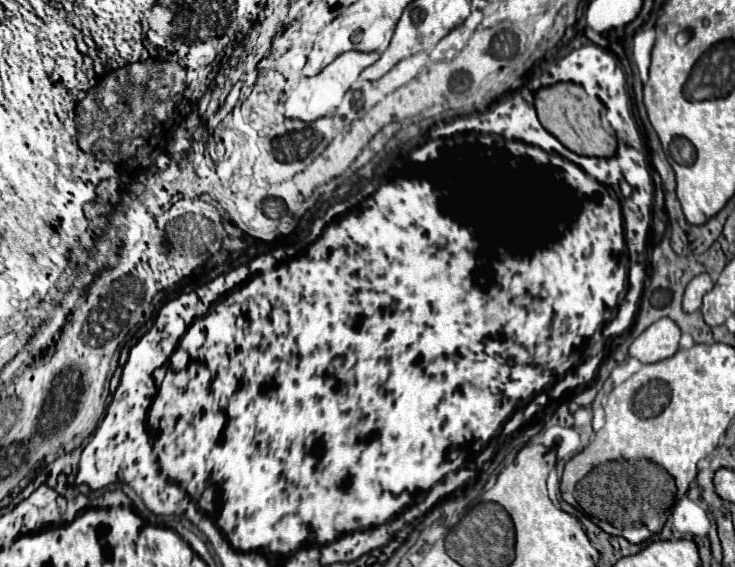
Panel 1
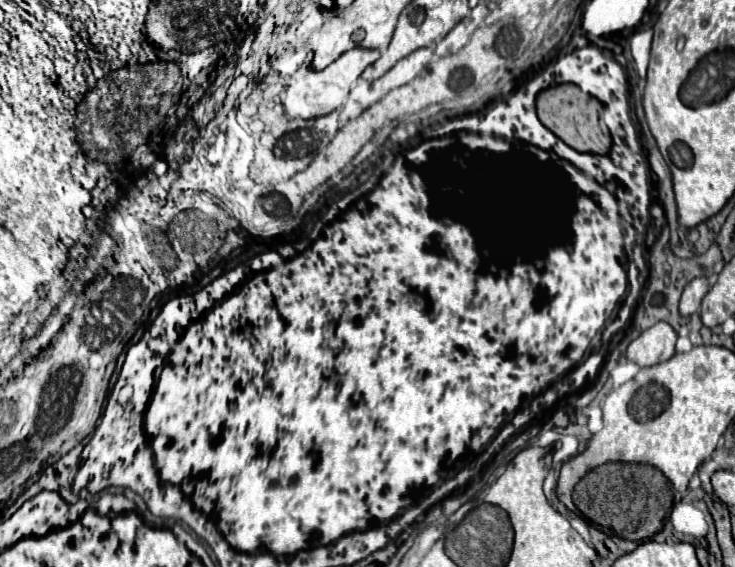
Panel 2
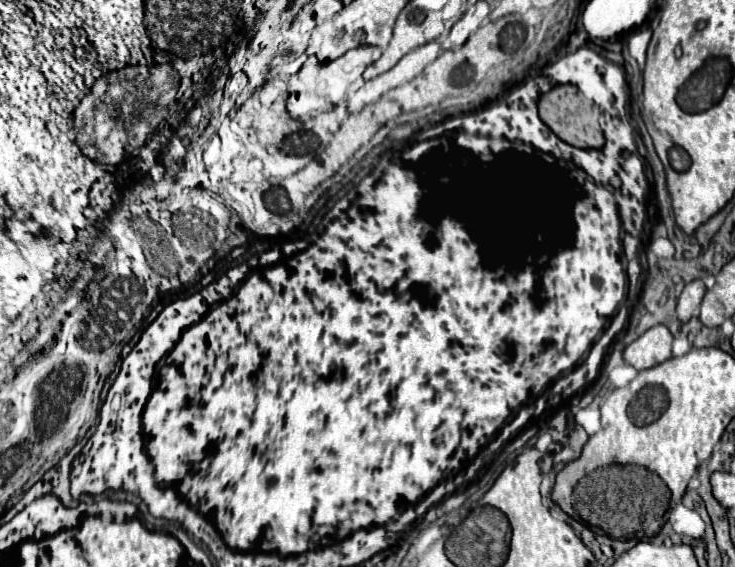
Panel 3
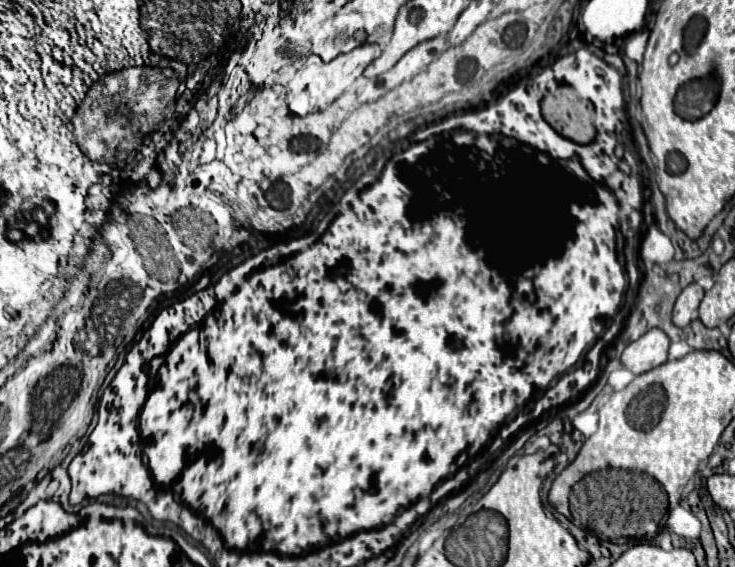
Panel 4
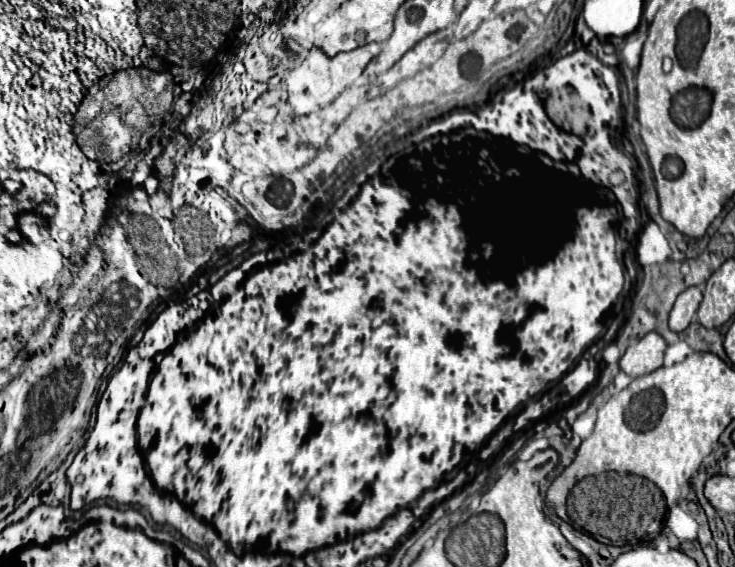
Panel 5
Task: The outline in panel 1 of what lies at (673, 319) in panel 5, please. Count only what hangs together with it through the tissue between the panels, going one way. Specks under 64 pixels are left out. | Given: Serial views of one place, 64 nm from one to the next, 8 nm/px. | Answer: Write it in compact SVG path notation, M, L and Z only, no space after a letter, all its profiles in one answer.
M698 274L690 280L690 284L686 286L684 292L684 300L682 300L682 310L684 312L696 312L702 306L702 298L706 292L712 290L712 280L708 274Z

